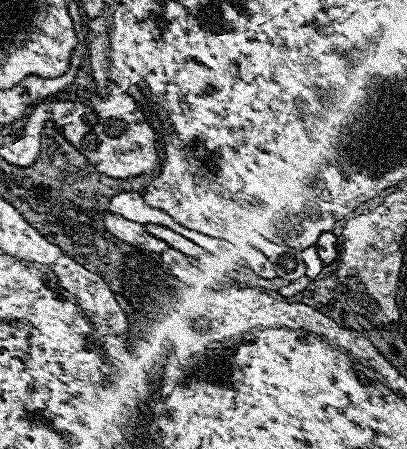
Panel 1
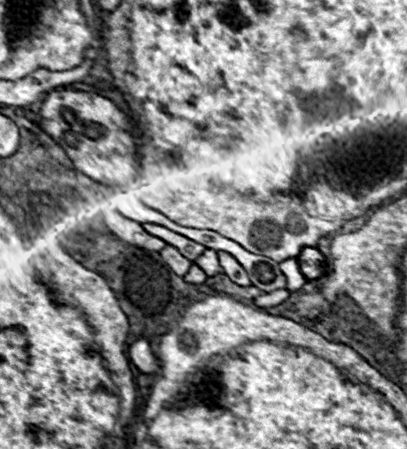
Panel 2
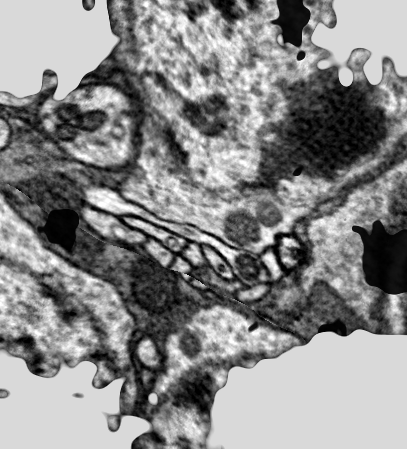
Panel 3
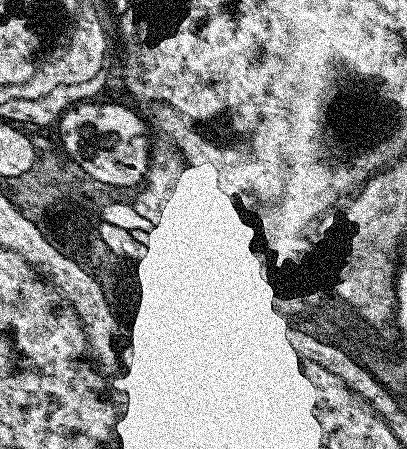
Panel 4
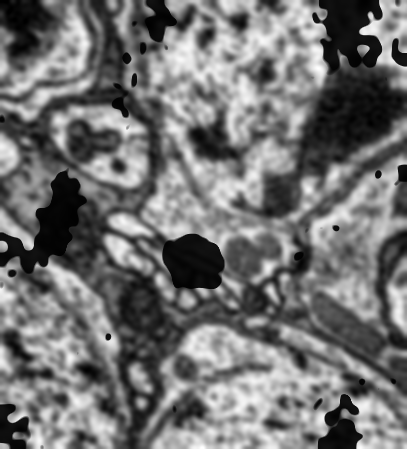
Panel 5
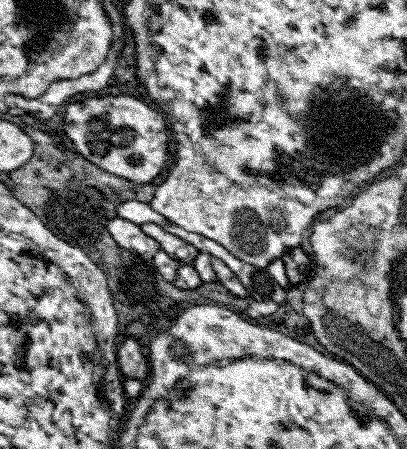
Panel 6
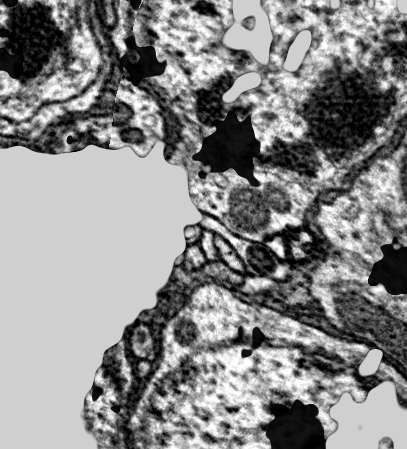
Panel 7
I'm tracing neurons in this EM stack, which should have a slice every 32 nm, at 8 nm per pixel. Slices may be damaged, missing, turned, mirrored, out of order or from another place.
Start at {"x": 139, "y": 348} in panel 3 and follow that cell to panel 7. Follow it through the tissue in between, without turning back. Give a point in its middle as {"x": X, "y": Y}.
{"x": 141, "y": 344}

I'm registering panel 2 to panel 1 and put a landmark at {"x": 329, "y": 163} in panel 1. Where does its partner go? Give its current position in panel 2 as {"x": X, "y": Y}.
{"x": 317, "y": 179}

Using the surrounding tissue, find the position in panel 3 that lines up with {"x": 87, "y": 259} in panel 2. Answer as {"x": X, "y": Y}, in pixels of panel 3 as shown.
{"x": 93, "y": 268}

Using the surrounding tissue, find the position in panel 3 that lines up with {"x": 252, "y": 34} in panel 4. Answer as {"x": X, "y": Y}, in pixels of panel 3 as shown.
{"x": 244, "y": 37}

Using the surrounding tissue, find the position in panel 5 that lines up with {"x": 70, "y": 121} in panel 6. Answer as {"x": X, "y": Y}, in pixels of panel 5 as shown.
{"x": 56, "y": 127}

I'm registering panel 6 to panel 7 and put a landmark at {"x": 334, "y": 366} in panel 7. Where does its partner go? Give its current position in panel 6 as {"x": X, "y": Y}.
{"x": 327, "y": 390}

